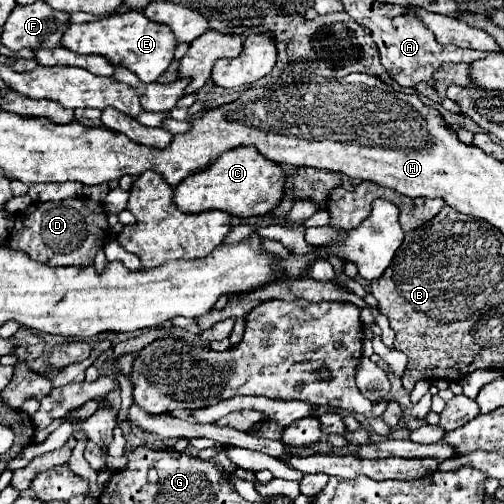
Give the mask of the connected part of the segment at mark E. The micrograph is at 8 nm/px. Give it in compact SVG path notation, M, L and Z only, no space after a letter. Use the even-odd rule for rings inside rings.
M131 10L123 14L117 12L87 24L71 24L61 38L61 44L63 48L73 50L77 54L105 56L113 66L123 66L131 70L135 76L139 76L139 80L149 84L155 82L157 76L161 76L167 70L167 66L173 62L177 40L167 26L145 20L141 12Z

